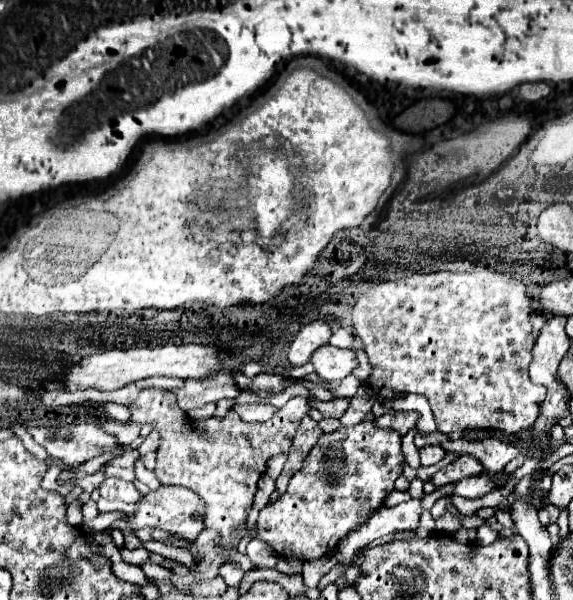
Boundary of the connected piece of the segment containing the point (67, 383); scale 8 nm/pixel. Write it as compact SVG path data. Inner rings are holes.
M165 344L157 348L129 348L129 350L107 350L103 354L95 354L91 358L81 360L63 376L61 390L85 390L85 388L99 388L99 390L117 390L131 382L151 378L151 376L169 376L169 378L203 378L211 372L219 370L221 364L217 360L217 348L213 346L199 346L199 344Z

